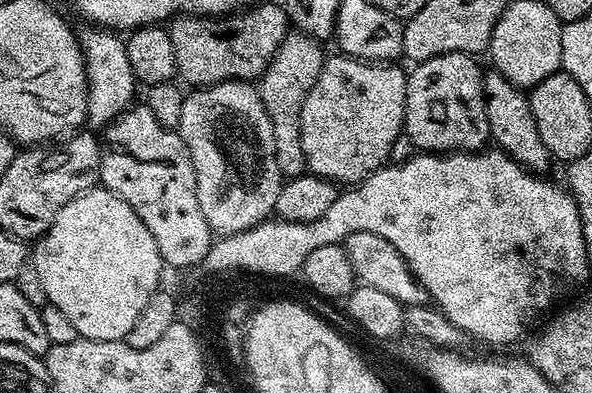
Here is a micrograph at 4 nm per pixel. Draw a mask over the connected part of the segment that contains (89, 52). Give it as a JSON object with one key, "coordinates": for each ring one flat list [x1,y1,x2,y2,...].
{"coordinates":[[82,29,79,37,81,48,85,51,85,70,89,74,87,126,90,131,101,132,134,105,133,93,139,90,139,83,135,72,131,72,131,60,127,60,124,41,112,30,92,29]]}

